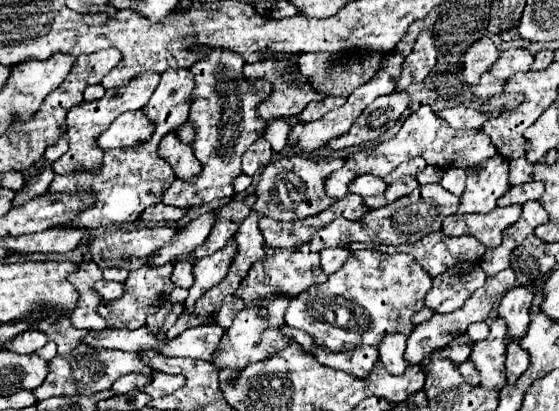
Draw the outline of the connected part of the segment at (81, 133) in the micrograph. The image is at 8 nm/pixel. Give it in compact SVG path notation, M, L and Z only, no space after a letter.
M149 70L149 72L143 72L139 76L135 76L135 80L131 80L131 84L125 84L121 88L111 88L105 92L103 98L99 100L93 100L93 102L81 102L77 106L73 106L69 112L67 112L67 134L69 134L69 150L59 158L55 160L51 166L57 174L67 174L67 172L73 172L75 168L85 168L85 170L97 170L101 166L101 158L103 158L103 150L97 148L95 140L99 136L99 132L103 132L103 128L109 128L109 124L121 114L121 112L127 112L127 110L141 110L151 92L155 90L159 82L159 74Z

